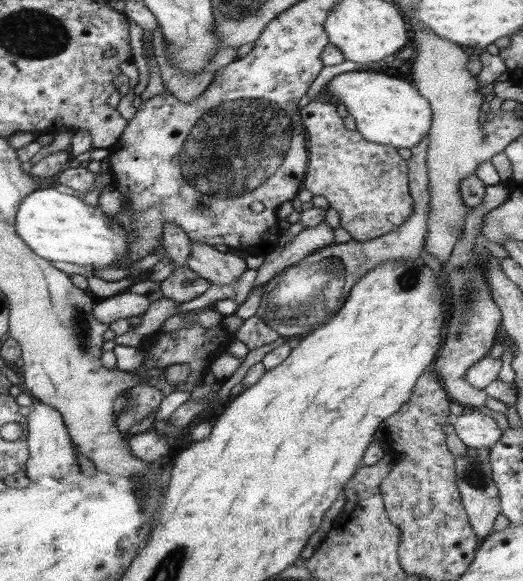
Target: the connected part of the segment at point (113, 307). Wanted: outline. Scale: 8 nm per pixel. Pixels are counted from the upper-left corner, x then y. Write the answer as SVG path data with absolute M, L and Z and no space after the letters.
M125 290L123 294L111 296L111 298L101 298L99 302L95 300L95 318L99 318L101 324L119 320L119 318L131 318L131 316L139 316L139 318L147 318L147 310L153 302L149 302L149 296L139 296L139 294L131 294L129 290Z

